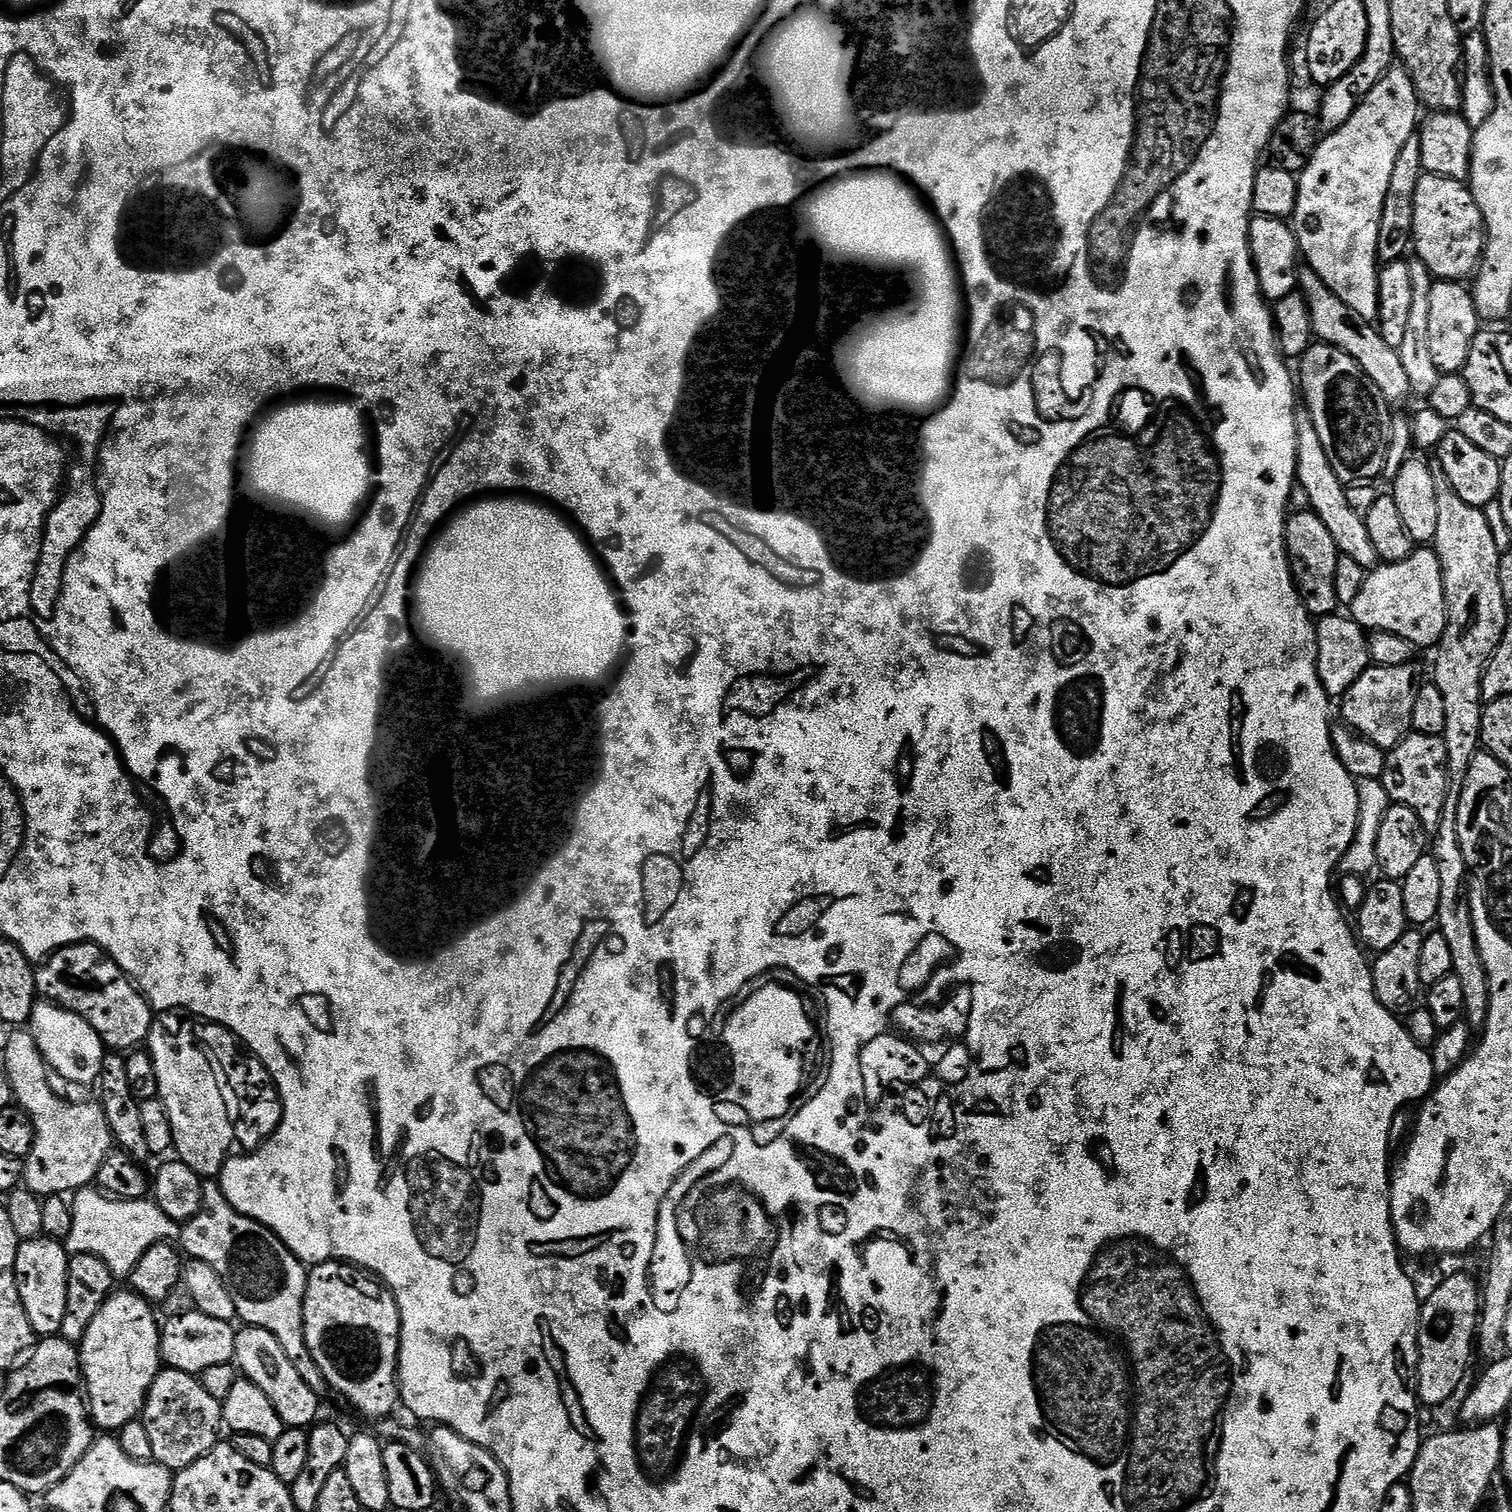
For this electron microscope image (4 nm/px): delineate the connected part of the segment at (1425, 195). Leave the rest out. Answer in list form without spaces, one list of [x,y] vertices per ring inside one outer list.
[[[1425,172],[1418,182],[1418,190],[1414,190],[1412,248],[1415,259],[1421,260],[1436,280],[1464,282],[1480,267],[1485,239],[1482,210],[1478,210],[1478,202],[1474,202],[1471,187],[1463,180]]]

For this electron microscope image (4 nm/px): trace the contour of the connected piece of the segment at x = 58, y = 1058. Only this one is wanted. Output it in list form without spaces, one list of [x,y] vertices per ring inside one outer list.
[[[45,1000],[35,1001],[26,1030],[47,1062],[49,1069],[76,1084],[93,1085],[108,1055],[101,1036],[81,1015]]]

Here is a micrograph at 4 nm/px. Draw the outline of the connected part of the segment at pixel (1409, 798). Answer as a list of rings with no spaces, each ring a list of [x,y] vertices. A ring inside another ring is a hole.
[[[1409,732],[1402,742],[1398,742],[1398,746],[1391,748],[1385,755],[1382,783],[1391,803],[1410,806],[1410,810],[1414,810],[1414,814],[1418,814],[1424,829],[1434,830],[1442,822],[1442,814],[1448,797],[1448,759],[1443,736]]]

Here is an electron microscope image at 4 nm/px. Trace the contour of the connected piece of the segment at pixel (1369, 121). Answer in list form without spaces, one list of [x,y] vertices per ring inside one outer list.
[[[1393,66],[1389,72],[1366,94],[1366,98],[1350,114],[1350,122],[1337,132],[1327,133],[1317,143],[1310,162],[1298,176],[1296,211],[1290,220],[1294,225],[1296,240],[1307,267],[1316,271],[1318,278],[1330,286],[1330,290],[1363,320],[1375,321],[1378,314],[1378,226],[1382,222],[1382,206],[1386,202],[1386,190],[1390,190],[1390,174],[1398,153],[1410,138],[1417,135],[1421,123],[1422,105],[1414,90],[1410,74],[1402,66]]]

